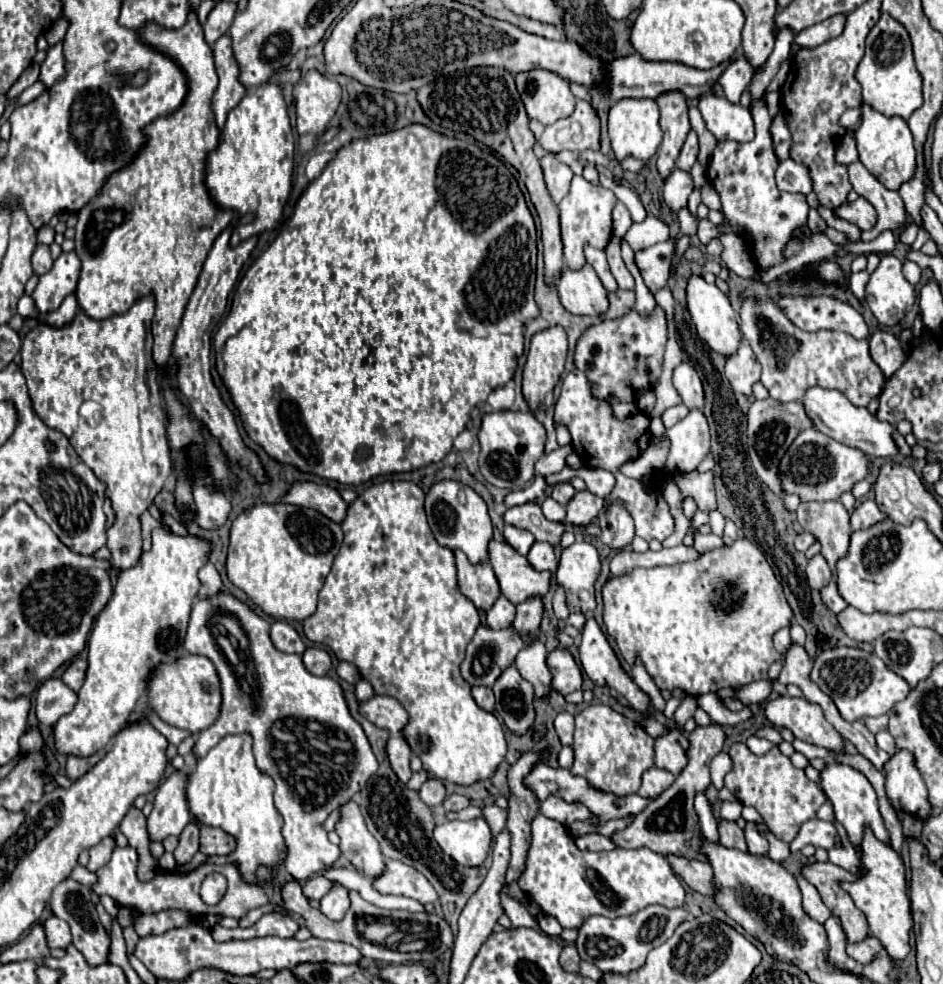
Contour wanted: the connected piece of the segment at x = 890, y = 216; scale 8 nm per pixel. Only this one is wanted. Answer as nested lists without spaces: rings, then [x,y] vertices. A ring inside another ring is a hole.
[[[852,162],[848,166],[848,176],[850,176],[852,188],[860,196],[864,196],[878,212],[876,226],[870,232],[862,232],[860,234],[862,242],[874,240],[884,230],[896,230],[896,228],[904,226],[906,210],[904,210],[904,202],[902,202],[898,192],[886,190],[886,186],[882,186],[882,182],[878,182],[878,178],[874,178],[862,166],[862,162]]]

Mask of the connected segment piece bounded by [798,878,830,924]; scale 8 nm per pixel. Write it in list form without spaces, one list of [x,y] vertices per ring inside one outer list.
[[[804,878],[798,880],[798,886],[800,886],[800,892],[802,892],[804,912],[806,912],[812,920],[824,924],[824,922],[830,918],[830,910],[824,906],[824,902],[822,902],[818,890],[816,890],[810,882],[806,882]]]

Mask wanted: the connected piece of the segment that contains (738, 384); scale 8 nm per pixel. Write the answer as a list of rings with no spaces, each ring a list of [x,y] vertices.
[[[740,346],[738,352],[726,362],[726,378],[736,394],[752,396],[752,386],[760,380],[760,364],[748,346]]]

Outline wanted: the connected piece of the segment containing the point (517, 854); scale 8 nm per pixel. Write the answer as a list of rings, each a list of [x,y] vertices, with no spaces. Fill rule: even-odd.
[[[528,752],[518,758],[518,762],[508,772],[510,800],[508,800],[508,830],[512,834],[512,858],[506,872],[506,882],[518,880],[524,870],[524,860],[530,848],[530,822],[538,814],[538,802],[534,794],[522,784],[522,778],[532,770],[532,766],[544,760],[548,754]]]

